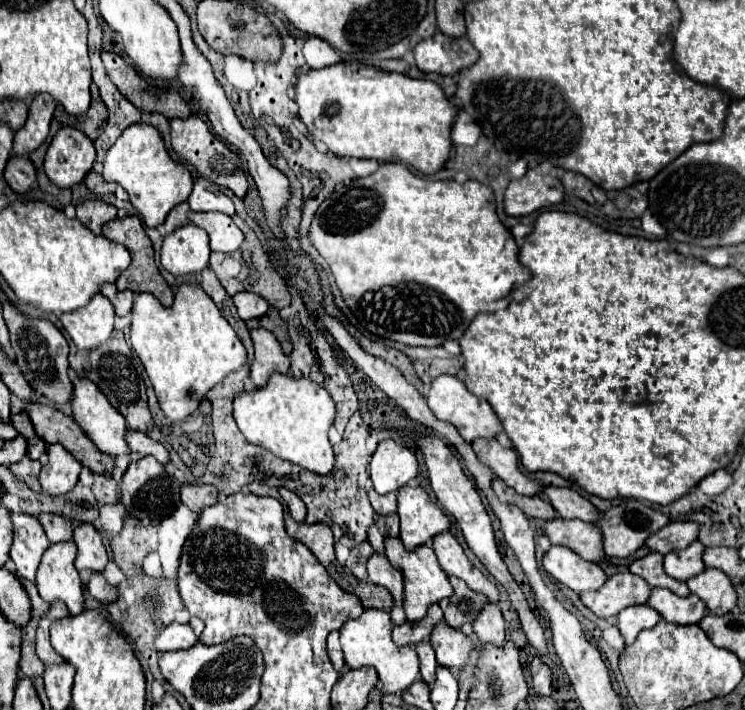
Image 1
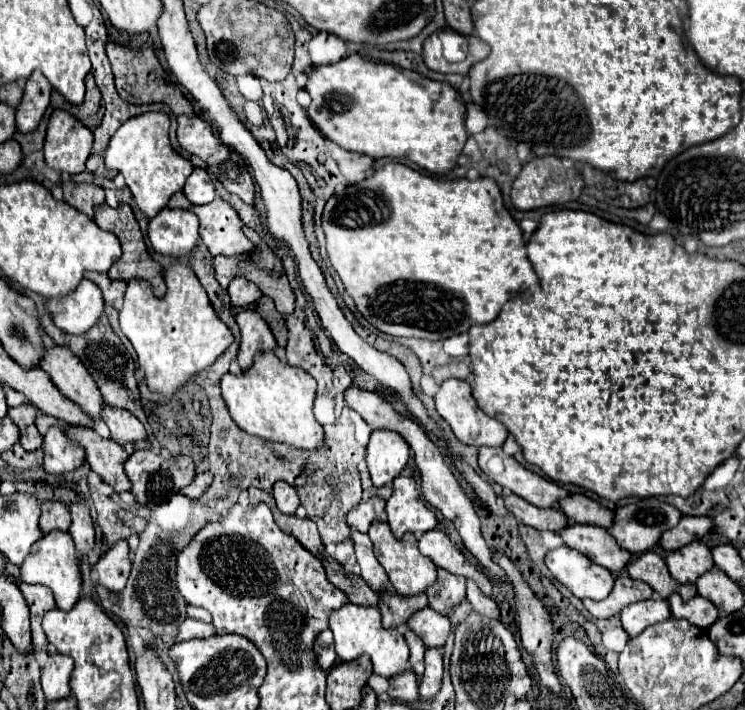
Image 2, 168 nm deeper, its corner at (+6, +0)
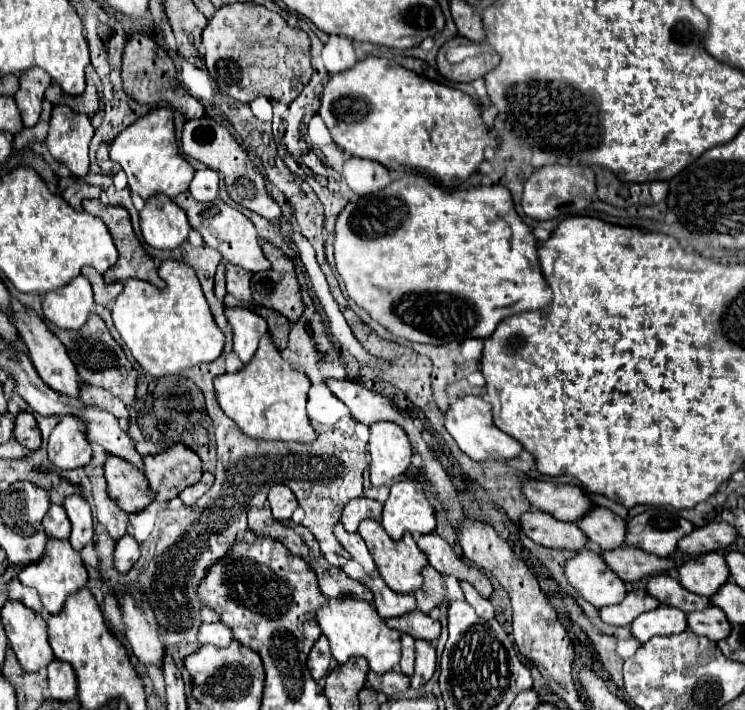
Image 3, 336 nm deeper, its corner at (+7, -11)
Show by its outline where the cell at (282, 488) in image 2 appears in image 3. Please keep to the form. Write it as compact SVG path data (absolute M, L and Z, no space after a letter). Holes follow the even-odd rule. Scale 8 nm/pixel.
M274 485L268 493L268 501L270 501L270 507L272 507L272 515L278 521L290 519L294 509L298 507L296 495L286 485Z

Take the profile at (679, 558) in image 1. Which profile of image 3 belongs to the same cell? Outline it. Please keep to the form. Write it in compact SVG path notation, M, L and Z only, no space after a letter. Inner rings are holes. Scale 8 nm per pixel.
M704 553L688 559L678 569L678 581L684 589L710 597L728 581L728 567L720 553Z

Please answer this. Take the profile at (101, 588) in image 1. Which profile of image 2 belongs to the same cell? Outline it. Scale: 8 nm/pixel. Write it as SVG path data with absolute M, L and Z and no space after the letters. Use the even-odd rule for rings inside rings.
M123 540L121 544L113 544L113 548L109 548L93 566L95 582L107 586L113 592L121 592L127 584L129 570L131 570L129 554L131 552L127 540Z

